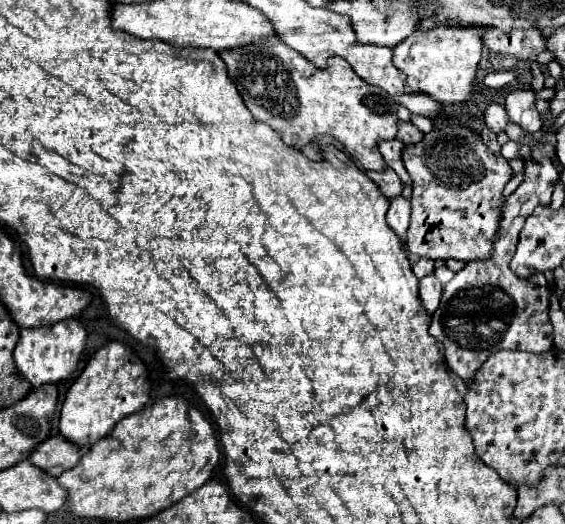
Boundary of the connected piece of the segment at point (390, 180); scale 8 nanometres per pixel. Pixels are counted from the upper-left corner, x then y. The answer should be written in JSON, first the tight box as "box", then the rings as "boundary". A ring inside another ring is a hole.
{"box":[367,168,403,200],"boundary":[[[385,168],[385,172],[367,172],[367,174],[389,200],[395,198],[397,194],[401,194],[403,184],[401,184],[399,176],[395,172],[391,172],[391,168]]]}

